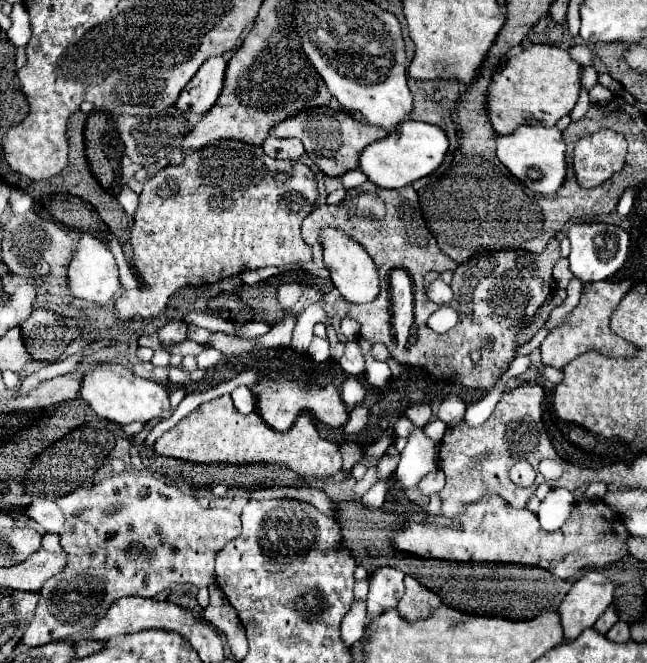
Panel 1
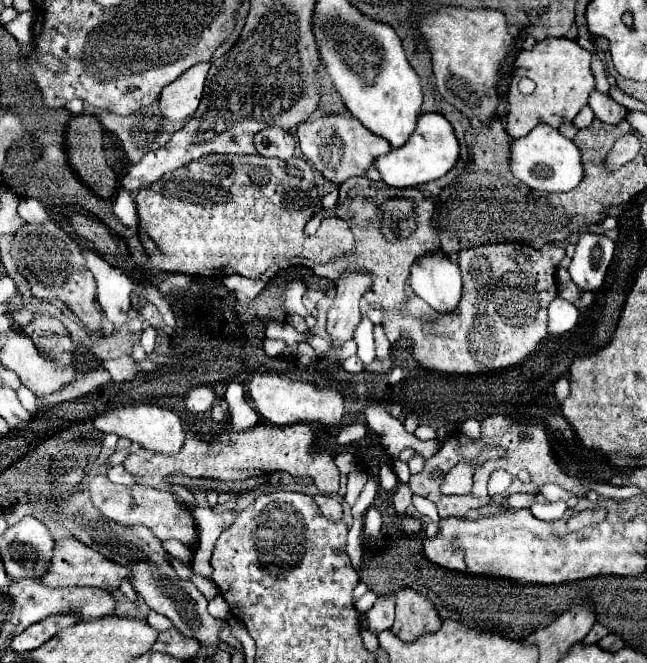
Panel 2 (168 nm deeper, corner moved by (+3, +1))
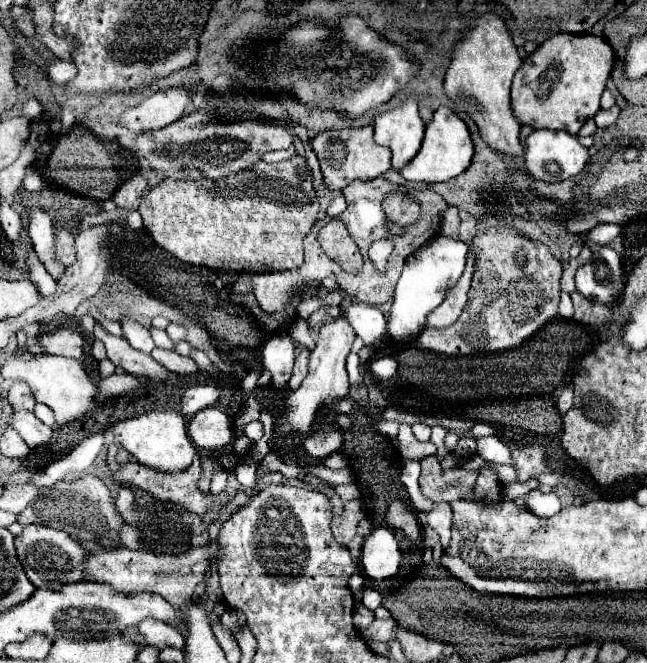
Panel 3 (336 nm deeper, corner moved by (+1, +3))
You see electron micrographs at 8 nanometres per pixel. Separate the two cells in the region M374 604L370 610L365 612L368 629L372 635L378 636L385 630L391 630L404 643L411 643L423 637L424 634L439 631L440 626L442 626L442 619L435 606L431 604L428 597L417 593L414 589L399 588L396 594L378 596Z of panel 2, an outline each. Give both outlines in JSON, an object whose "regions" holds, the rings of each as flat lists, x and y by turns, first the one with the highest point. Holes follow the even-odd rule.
{"regions":[[[399,588,395,596,394,623,391,632,399,637,404,643,411,643,423,637,424,634,432,634,439,631,442,619,439,617,435,606,431,604,428,597,417,593,414,589]],[[388,594,378,596,375,605,365,612,368,620,368,629,372,635,378,636,385,630,391,630,394,623,395,614,395,596]]]}

